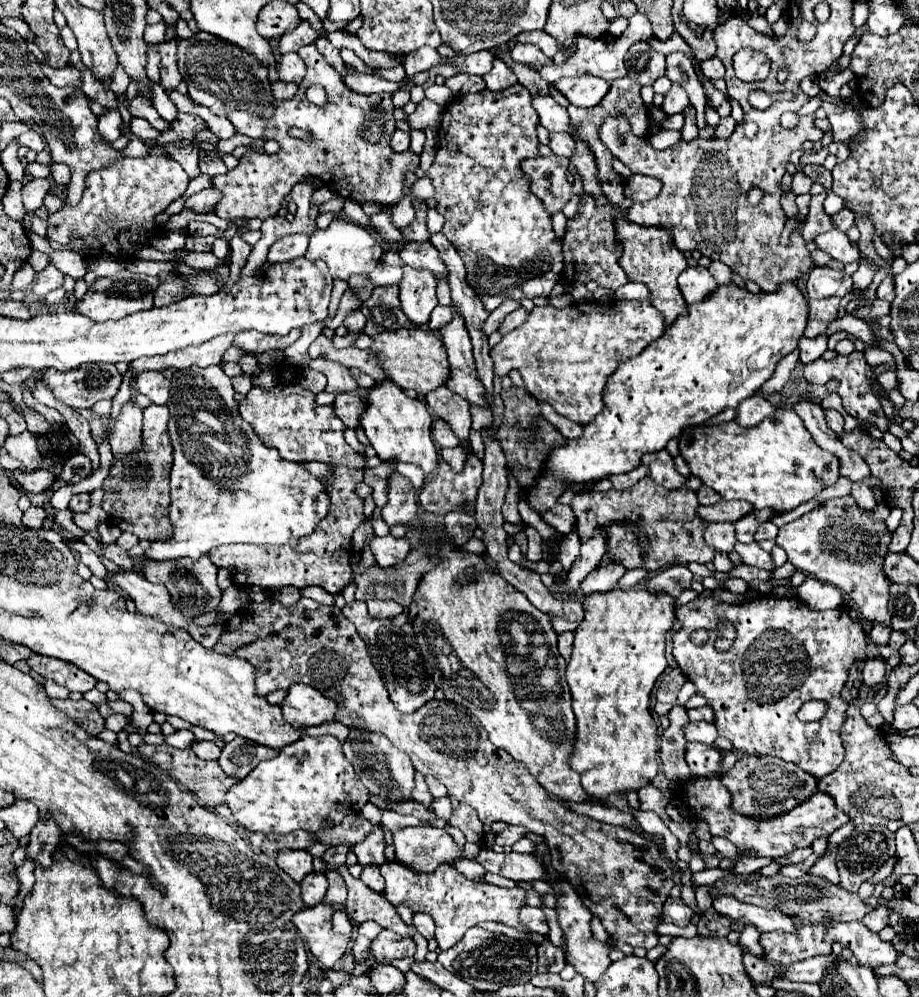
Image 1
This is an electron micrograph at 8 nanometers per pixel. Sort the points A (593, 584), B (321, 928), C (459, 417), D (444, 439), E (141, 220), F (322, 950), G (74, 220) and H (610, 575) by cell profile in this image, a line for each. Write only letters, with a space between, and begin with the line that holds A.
A H
B F
C
D
E G

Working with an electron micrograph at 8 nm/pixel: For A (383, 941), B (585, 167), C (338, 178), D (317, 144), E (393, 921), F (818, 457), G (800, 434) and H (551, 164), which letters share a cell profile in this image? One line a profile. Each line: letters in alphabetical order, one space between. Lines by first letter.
A
B
C D
E
F G
H

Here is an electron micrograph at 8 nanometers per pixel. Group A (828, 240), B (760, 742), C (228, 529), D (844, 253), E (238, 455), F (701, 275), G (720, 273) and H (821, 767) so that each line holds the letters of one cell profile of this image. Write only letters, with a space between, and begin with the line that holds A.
A D
B H
C E
F
G

